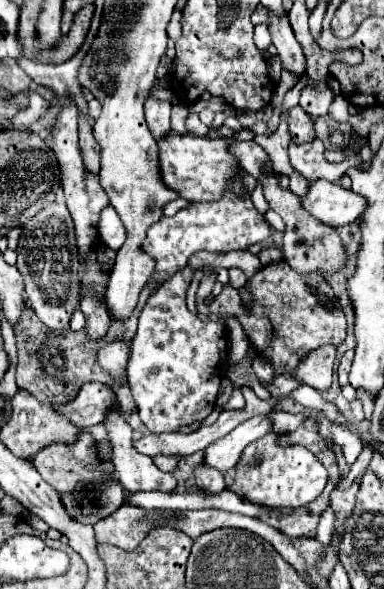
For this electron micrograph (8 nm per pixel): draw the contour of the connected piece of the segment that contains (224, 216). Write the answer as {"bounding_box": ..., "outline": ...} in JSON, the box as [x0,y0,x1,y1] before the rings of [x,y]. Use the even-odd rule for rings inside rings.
{"bounding_box":[142,172,270,282],"outline":[[[242,172],[242,182],[246,186],[246,198],[236,198],[232,192],[226,192],[226,196],[218,202],[210,204],[192,204],[186,210],[180,210],[172,218],[162,218],[154,226],[148,228],[148,236],[142,244],[144,252],[150,254],[156,260],[156,270],[152,278],[164,282],[178,270],[182,270],[188,262],[188,258],[194,252],[208,250],[208,252],[230,252],[230,250],[240,250],[248,248],[252,244],[258,244],[270,236],[270,226],[264,220],[260,212],[256,212],[250,192],[256,188],[256,180]]]}

